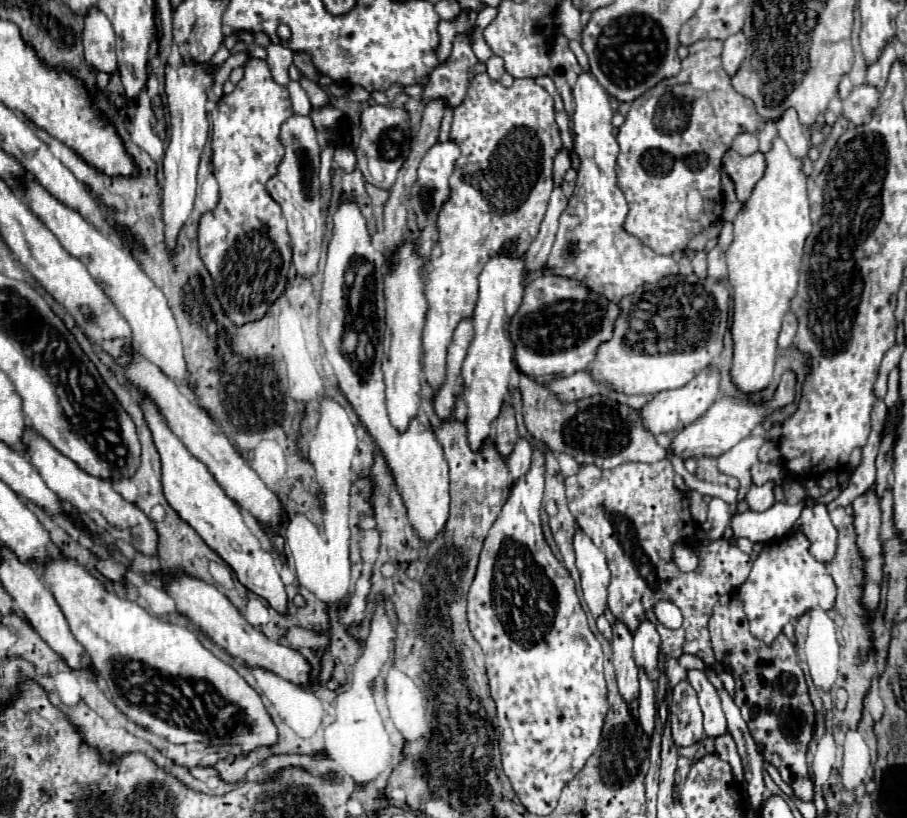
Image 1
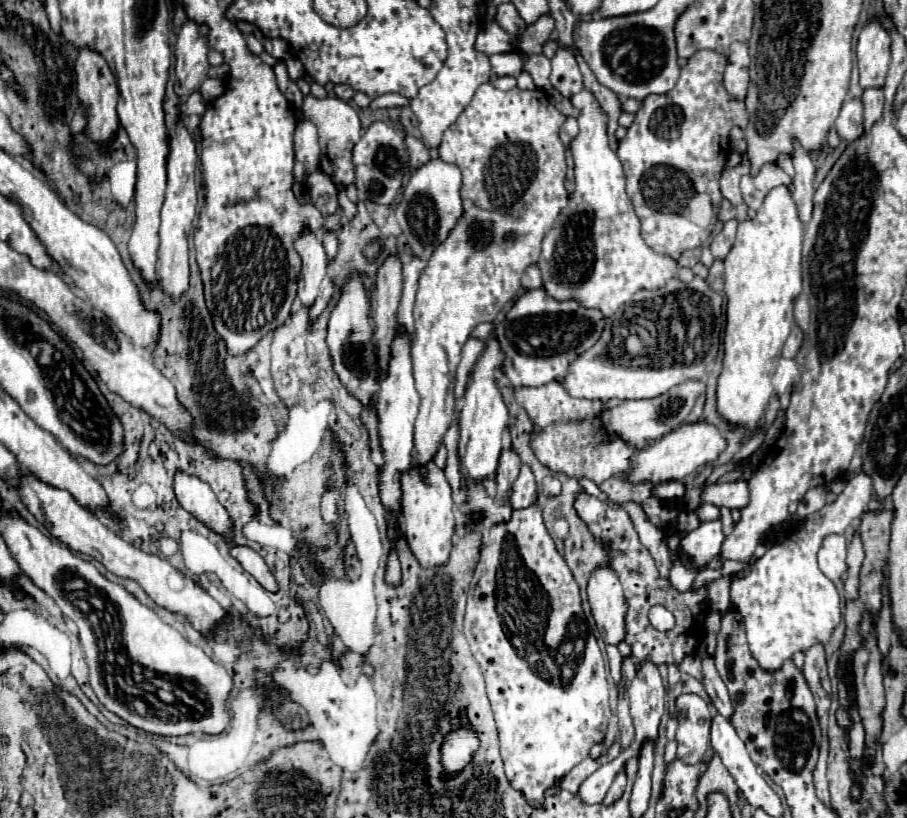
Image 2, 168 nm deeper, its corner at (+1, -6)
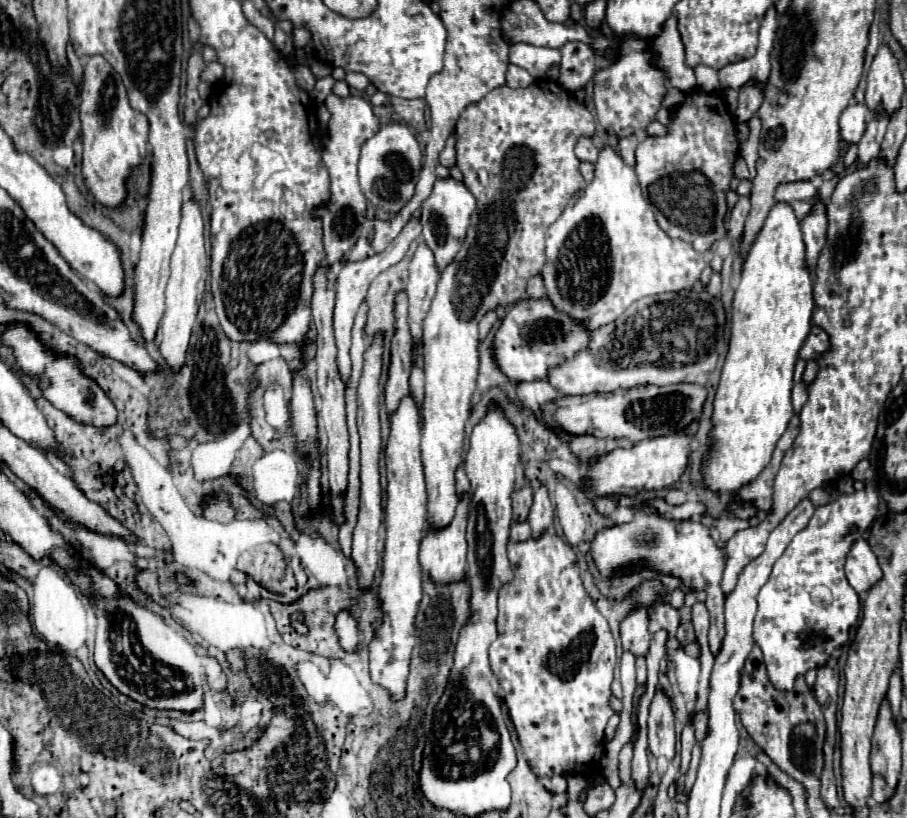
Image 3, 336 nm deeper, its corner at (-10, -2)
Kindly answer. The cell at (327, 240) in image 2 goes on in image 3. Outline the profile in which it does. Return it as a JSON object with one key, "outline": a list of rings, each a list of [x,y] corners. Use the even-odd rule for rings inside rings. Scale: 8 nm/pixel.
{"outline":[[[410,220],[384,252],[380,252],[380,254],[376,254],[376,256],[372,256],[372,258],[366,258],[366,260],[362,260],[362,262],[348,262],[348,260],[342,262],[340,274],[338,274],[338,284],[336,284],[334,336],[336,336],[336,346],[338,346],[338,360],[336,360],[336,362],[338,362],[338,368],[340,368],[340,374],[342,374],[342,380],[344,380],[344,382],[346,382],[348,376],[350,376],[350,354],[348,354],[348,350],[350,350],[350,330],[352,330],[352,324],[354,324],[354,316],[356,316],[356,312],[358,312],[358,306],[362,304],[362,300],[364,300],[364,296],[366,296],[366,292],[368,292],[370,282],[372,282],[382,270],[386,270],[388,266],[400,262],[400,260],[404,258],[408,246],[410,246],[410,240],[418,240],[418,238],[420,238],[420,222],[418,222],[418,220]]]}

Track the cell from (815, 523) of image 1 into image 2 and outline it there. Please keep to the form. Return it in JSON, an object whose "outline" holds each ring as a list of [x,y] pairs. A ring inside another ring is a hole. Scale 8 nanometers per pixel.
{"outline":[[[831,534],[823,540],[819,550],[819,568],[829,580],[843,580],[847,574],[847,538],[843,534]]]}

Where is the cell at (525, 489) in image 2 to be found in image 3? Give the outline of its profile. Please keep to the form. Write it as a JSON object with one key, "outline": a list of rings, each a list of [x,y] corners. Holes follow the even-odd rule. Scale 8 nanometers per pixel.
{"outline":[[[540,486],[538,490],[534,490],[534,502],[532,502],[530,514],[528,514],[528,522],[532,526],[532,536],[536,536],[536,532],[544,532],[544,528],[550,528],[552,520],[554,520],[554,510],[548,500],[548,490],[546,490],[546,486]]]}

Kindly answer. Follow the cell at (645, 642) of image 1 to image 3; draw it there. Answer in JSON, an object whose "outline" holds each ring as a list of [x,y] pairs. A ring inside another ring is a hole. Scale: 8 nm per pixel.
{"outline":[[[656,690],[650,702],[648,716],[648,750],[658,758],[666,756],[674,758],[674,710],[670,704],[670,696],[664,690]]]}

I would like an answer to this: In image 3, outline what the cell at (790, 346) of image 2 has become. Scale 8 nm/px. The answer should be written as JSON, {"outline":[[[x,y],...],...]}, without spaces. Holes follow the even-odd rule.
{"outline":[[[812,326],[810,334],[808,334],[806,342],[804,342],[804,346],[800,348],[800,358],[802,358],[802,360],[814,360],[814,358],[820,356],[822,352],[826,352],[828,346],[830,346],[828,334],[826,334],[822,328]]]}

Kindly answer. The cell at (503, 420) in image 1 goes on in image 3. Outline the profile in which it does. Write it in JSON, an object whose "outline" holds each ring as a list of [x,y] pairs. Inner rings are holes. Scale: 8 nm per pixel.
{"outline":[[[526,478],[522,488],[512,492],[512,510],[514,510],[514,520],[526,520],[528,518],[528,508],[532,504],[532,486],[530,480]]]}

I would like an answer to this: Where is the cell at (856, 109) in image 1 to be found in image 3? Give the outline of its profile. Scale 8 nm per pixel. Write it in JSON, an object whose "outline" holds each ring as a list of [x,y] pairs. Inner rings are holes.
{"outline":[[[852,104],[840,116],[840,134],[846,142],[858,142],[872,120],[872,110],[866,104]]]}

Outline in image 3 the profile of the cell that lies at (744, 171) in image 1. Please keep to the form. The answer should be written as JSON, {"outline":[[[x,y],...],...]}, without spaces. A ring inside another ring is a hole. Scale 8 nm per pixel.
{"outline":[[[794,180],[794,182],[780,184],[774,194],[776,200],[784,200],[784,202],[792,204],[792,208],[800,220],[808,214],[808,208],[812,208],[812,200],[816,200],[816,196],[820,196],[820,194],[810,180]]]}

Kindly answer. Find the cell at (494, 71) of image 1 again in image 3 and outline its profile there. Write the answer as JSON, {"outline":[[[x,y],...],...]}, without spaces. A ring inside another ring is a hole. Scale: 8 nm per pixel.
{"outline":[[[524,42],[510,46],[510,64],[524,68],[536,80],[544,78],[546,70],[558,62],[560,62],[560,50],[538,48],[538,46],[524,44]]]}

